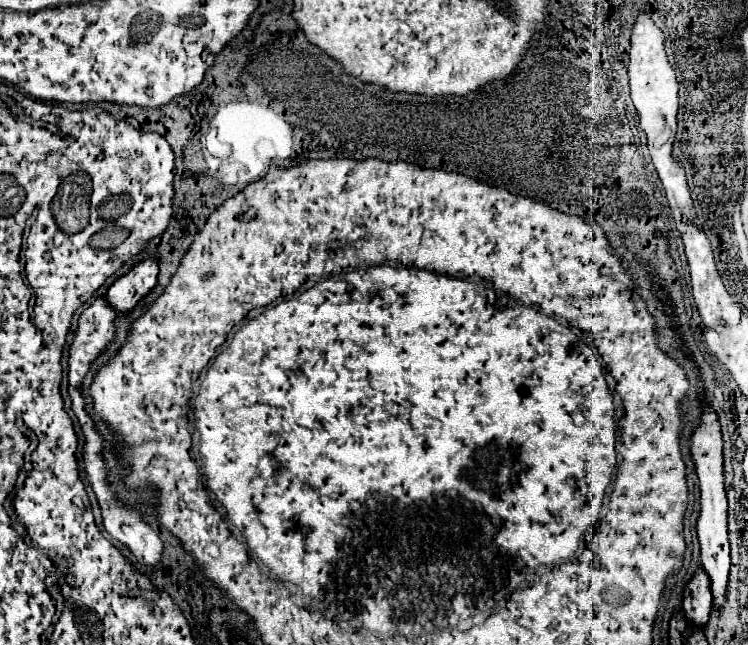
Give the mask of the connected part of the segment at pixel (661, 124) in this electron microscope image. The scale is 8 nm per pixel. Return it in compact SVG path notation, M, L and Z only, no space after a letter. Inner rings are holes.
M640 12L634 24L628 74L630 74L630 98L634 102L634 108L640 114L640 122L646 134L650 136L650 140L646 140L646 134L644 134L644 148L648 152L648 144L650 144L656 158L656 150L664 146L664 142L666 146L674 144L676 112L678 112L678 82L676 82L676 72L668 64L668 58L664 52L664 34L654 26L654 22L646 12ZM664 128L666 128L666 138L664 138Z

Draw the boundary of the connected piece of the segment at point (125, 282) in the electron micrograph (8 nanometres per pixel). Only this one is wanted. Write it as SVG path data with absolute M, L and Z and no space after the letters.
M144 260L136 264L126 276L118 278L106 292L106 302L118 314L130 314L144 296L156 286L158 264L156 260Z

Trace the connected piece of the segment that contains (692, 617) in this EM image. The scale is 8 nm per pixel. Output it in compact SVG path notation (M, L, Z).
M698 568L690 578L690 582L684 586L682 610L686 618L698 626L704 626L708 622L712 610L712 590L710 578L702 568Z

